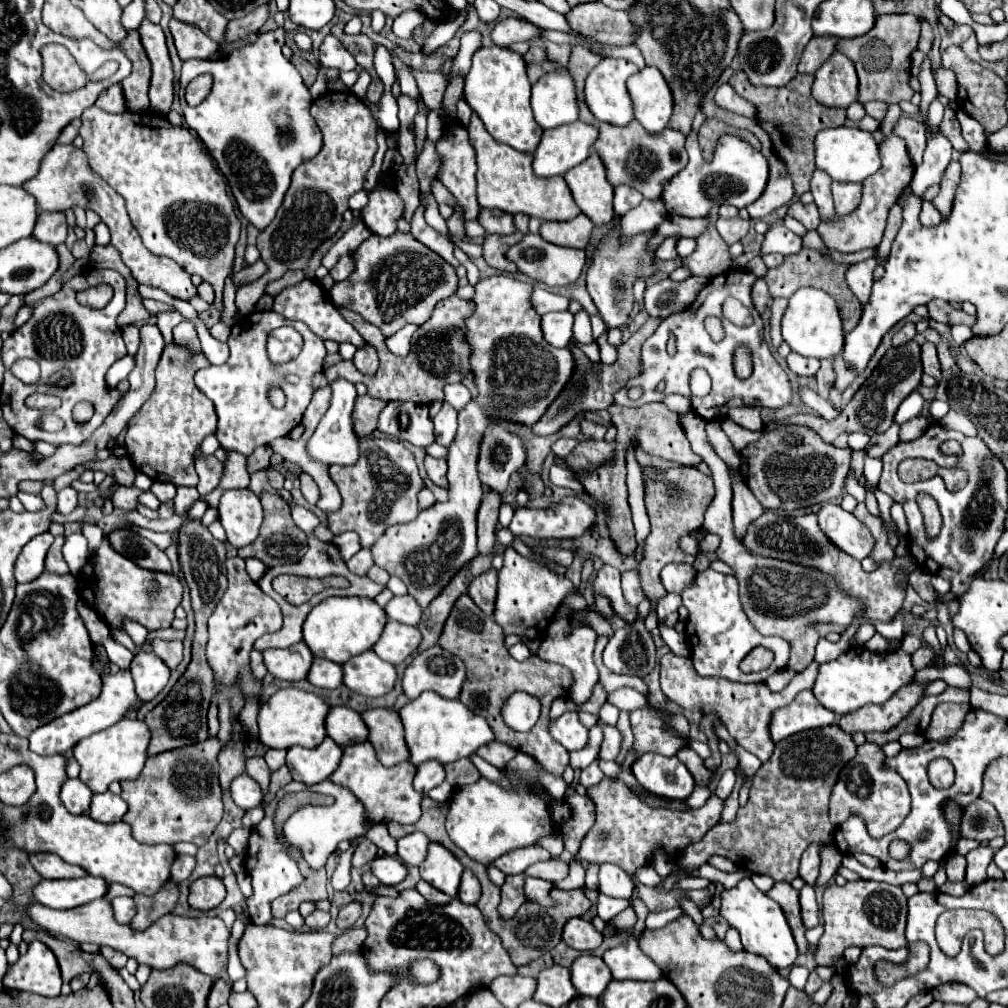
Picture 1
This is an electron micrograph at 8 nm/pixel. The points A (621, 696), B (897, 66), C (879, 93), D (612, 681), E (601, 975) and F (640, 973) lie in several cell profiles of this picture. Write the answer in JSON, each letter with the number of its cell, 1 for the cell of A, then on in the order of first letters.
{"A":1,"B":2,"C":2,"D":3,"E":4,"F":5}

